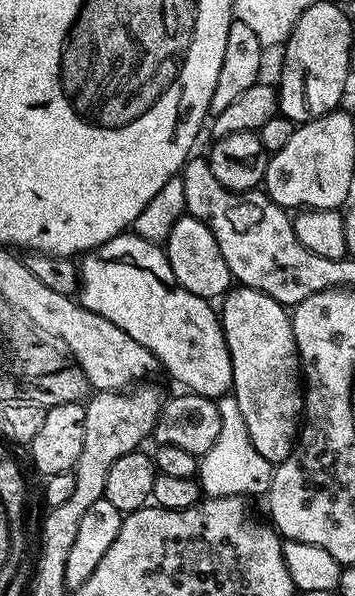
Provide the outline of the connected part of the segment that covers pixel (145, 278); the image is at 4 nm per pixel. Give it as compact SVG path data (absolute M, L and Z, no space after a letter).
M123 233L85 252L80 259L80 286L76 295L82 306L124 329L132 341L140 341L158 359L161 370L166 370L182 386L179 388L215 401L231 394L232 357L219 312L210 308L211 300L188 293L176 281L176 273L172 273L165 250L159 244Z

